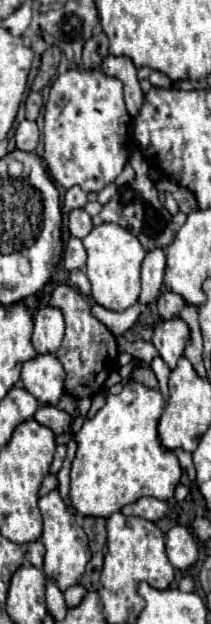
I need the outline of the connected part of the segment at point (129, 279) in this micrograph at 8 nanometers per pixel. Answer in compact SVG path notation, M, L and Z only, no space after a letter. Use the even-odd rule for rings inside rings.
M102 223L94 227L92 233L82 239L82 243L88 253L86 275L92 285L92 299L110 311L124 311L132 307L140 295L140 265L146 257L140 241L114 223Z

